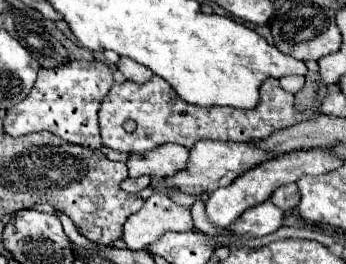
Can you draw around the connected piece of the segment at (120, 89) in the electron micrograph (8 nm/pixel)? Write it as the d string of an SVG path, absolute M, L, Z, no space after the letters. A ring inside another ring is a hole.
M152 76L144 84L136 82L122 82L114 84L106 98L100 104L100 134L102 144L118 150L118 152L148 152L150 148L160 146L162 142L180 144L186 148L192 148L194 142L202 138L214 138L214 140L232 140L232 142L256 142L268 138L272 132L290 128L292 124L312 120L312 116L318 116L316 110L296 110L294 108L294 96L280 88L276 78L264 80L260 86L260 100L256 108L252 110L238 110L232 106L208 106L200 108L194 104L184 102L178 98L178 94L168 86L166 80L160 76ZM134 120L136 130L128 134L124 130L124 122Z

